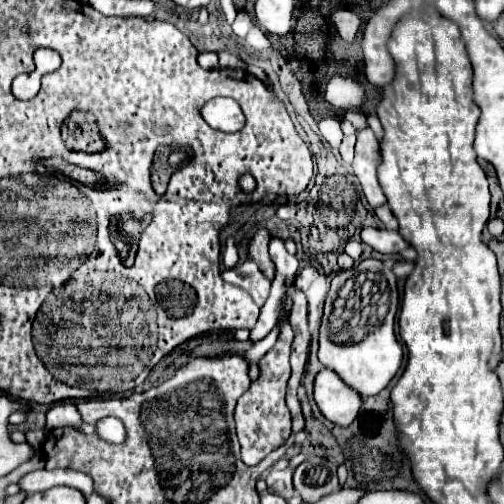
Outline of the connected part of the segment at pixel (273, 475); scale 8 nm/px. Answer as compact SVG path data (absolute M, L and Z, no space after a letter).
M272 469L266 481L268 481L268 491L270 493L276 493L284 499L290 499L294 495L292 469Z

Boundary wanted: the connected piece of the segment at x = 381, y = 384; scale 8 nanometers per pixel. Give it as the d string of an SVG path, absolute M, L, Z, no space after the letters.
M366 257L332 279L320 327L318 359L324 367L338 371L364 397L382 391L402 365L404 349L394 333L398 305L396 275L380 259Z

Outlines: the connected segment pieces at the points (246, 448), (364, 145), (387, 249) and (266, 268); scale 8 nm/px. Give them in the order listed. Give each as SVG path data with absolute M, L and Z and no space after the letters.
M288 323L282 325L276 345L258 361L260 375L250 389L238 399L236 405L236 431L242 445L242 461L246 465L258 465L270 451L284 445L290 437L290 411L284 403L286 383L290 379L290 347L294 333Z
M362 129L358 131L358 141L356 141L356 157L354 157L354 175L358 177L362 191L372 207L380 207L386 203L386 197L378 185L376 169L380 165L380 143L374 137L372 129Z
M364 227L360 233L362 241L372 245L380 253L400 253L410 247L410 243L398 233L398 231L388 231L388 229L372 229Z
M259 228L249 242L248 257L260 265L260 269L266 273L268 279L272 279L274 277L274 263L268 255L268 243L270 243L268 230Z

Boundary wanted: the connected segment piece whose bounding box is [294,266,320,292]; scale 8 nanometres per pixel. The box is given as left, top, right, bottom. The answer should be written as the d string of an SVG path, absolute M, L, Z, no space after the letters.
M312 266L304 268L295 277L294 284L296 289L302 292L306 291L309 288L310 283L319 275L319 272Z

